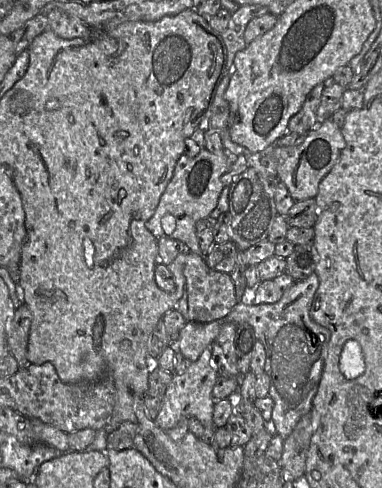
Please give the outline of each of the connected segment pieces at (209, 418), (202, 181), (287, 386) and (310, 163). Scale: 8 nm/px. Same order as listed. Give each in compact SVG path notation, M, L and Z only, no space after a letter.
M211 347L205 348L200 357L192 362L183 373L173 376L155 419L157 426L167 432L182 418L195 417L205 428L215 427L213 423L215 400L212 397L212 390L217 378L217 366L212 358Z
M205 147L195 157L188 157L185 153L181 155L175 165L173 176L161 195L155 213L146 222L146 228L156 239L166 237L180 240L191 252L201 255L201 249L197 238L196 223L210 216L210 213L217 206L219 196L224 188L221 177L224 173L228 172L232 163L233 157L226 151L212 153L205 149Z
M314 272L304 280L295 281L278 302L254 305L244 299L237 302L222 320L236 325L249 324L254 329L257 340L263 344L266 352L264 372L270 379L268 396L274 402L269 426L274 434L279 435L284 440L291 434L299 420L312 410L312 401L317 392L327 356L330 332L310 317L310 307L318 286L319 279Z
M331 120L318 123L308 131L302 143L291 147L274 146L277 161L276 179L283 183L295 201L315 198L321 180L337 163L345 142L341 129Z

